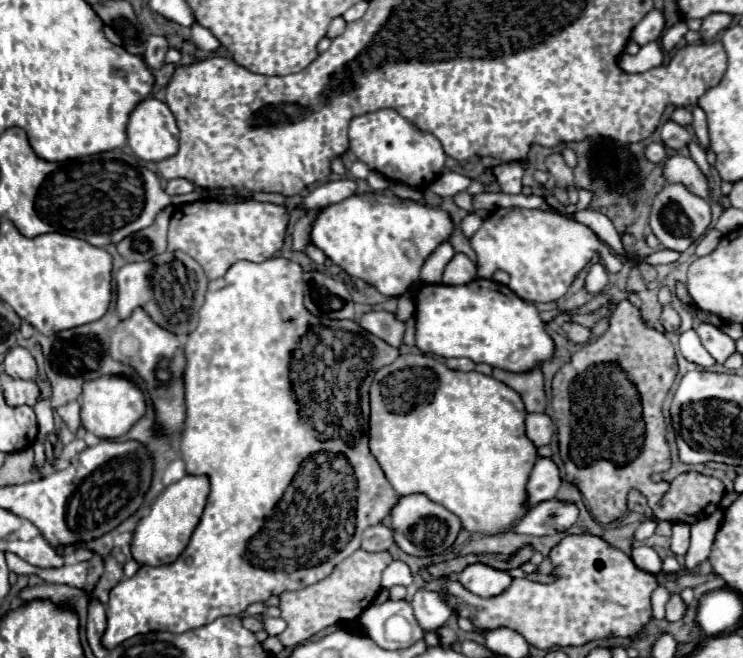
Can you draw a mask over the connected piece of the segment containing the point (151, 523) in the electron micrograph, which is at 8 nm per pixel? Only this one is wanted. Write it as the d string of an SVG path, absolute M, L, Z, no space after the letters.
M186 474L182 480L166 486L166 490L154 500L150 514L138 522L132 534L130 550L134 560L138 564L148 564L148 566L162 566L174 562L186 548L194 528L200 522L208 492L210 492L208 478L194 474Z

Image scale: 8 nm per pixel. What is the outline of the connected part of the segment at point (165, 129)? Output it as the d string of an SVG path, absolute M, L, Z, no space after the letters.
M146 98L130 114L128 144L132 152L146 162L160 162L178 152L178 126L170 108Z

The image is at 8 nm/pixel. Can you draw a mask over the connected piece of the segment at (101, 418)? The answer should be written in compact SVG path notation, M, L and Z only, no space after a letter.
M100 376L96 380L86 382L82 388L80 420L82 426L98 438L114 440L124 436L136 424L136 420L144 416L144 412L146 412L146 404L140 388L122 376Z

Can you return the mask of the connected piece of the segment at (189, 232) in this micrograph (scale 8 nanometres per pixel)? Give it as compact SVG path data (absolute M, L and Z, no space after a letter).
M198 200L182 204L174 210L168 230L168 250L190 254L206 272L208 280L216 280L238 260L264 262L282 248L288 216L284 206L264 204L256 200L228 204L218 200Z

